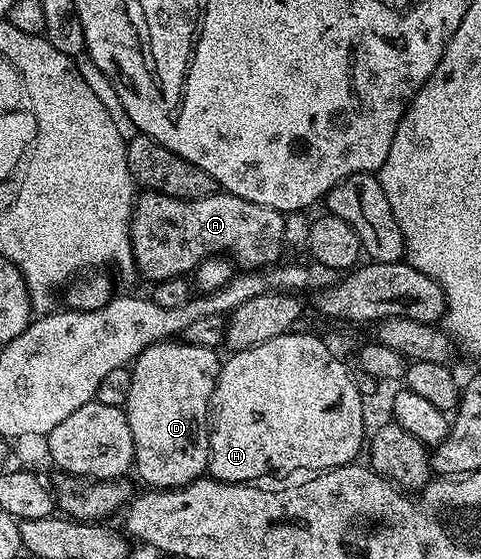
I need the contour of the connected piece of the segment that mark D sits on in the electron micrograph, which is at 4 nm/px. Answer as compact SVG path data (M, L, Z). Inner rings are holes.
M165 341L152 343L131 364L132 380L130 381L130 397L128 398L128 424L130 425L130 437L134 441L134 464L135 474L140 474L140 479L152 489L167 489L169 487L184 487L201 478L208 471L208 452L210 450L210 408L212 407L212 394L216 391L216 379L220 375L222 359L216 351L206 349L202 345L190 345L183 341Z

